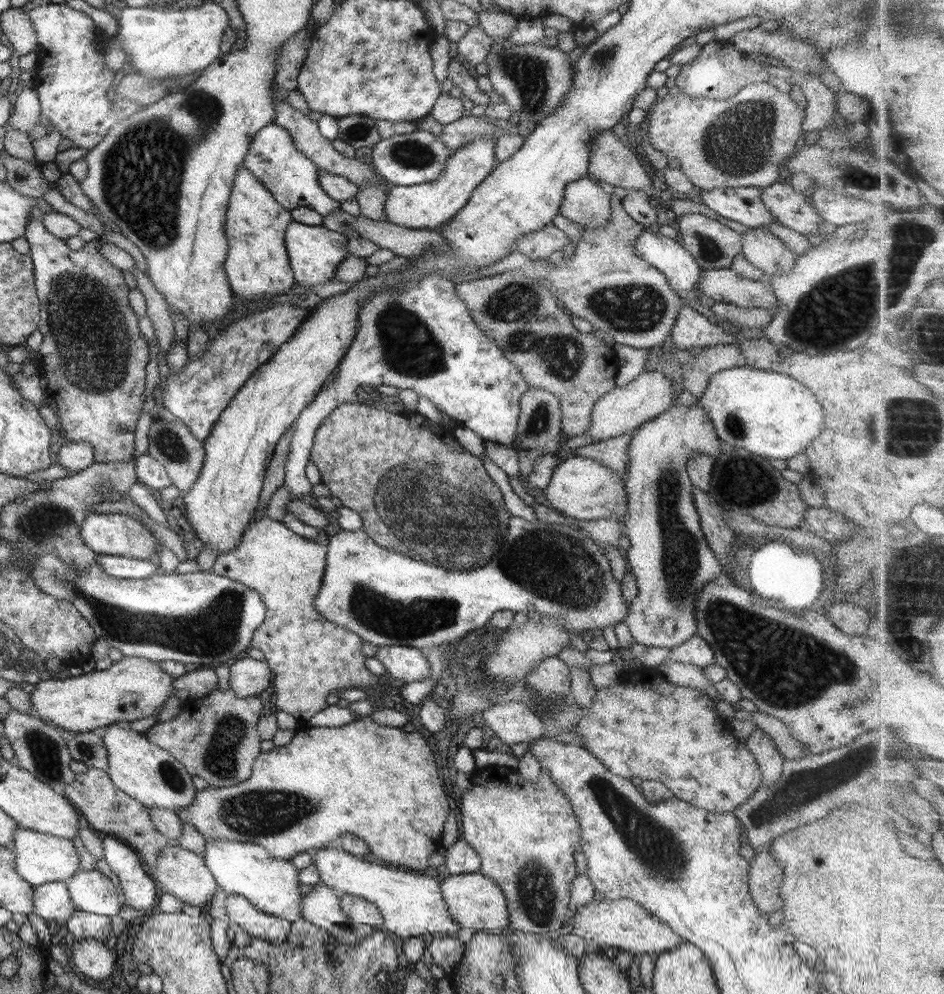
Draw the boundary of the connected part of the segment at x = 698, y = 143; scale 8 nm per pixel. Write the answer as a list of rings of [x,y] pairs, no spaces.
[[[753,83],[740,89],[727,100],[707,97],[687,97],[679,94],[653,102],[649,110],[647,140],[667,159],[677,159],[679,169],[689,179],[693,188],[708,191],[712,188],[755,187],[762,189],[783,178],[780,170],[782,160],[795,149],[795,142],[802,134],[800,124],[804,108],[797,105],[789,94],[779,92],[769,83]]]

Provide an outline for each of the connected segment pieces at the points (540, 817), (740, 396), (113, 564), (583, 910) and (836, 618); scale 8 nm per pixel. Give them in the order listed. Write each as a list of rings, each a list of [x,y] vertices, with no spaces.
[[[499,765],[476,768],[470,773],[469,782],[469,788],[459,791],[456,800],[461,814],[461,836],[479,857],[478,871],[491,878],[503,893],[510,928],[519,932],[557,933],[567,917],[571,881],[576,877],[573,852],[580,846],[580,826],[571,803],[541,766],[534,783],[527,782],[516,770]]]
[[[746,364],[726,368],[709,376],[702,395],[697,399],[703,412],[707,414],[707,419],[711,421],[717,439],[725,441],[731,450],[744,450],[748,454],[786,461],[801,452],[811,440],[815,440],[815,436],[823,428],[820,404],[817,404],[817,399],[807,388],[803,388],[799,382],[791,380],[787,375],[753,369]]]
[[[96,556],[95,562],[111,578],[139,580],[159,572],[156,560],[137,560],[119,556]]]
[[[629,899],[623,900],[592,900],[579,906],[571,920],[571,933],[584,939],[589,945],[612,953],[613,951],[625,950],[633,954],[653,954],[677,947],[683,940],[673,934],[671,930],[660,922],[654,915],[646,912],[639,904]]]
[[[837,604],[827,610],[831,624],[844,635],[868,635],[869,616],[865,610],[851,604]]]

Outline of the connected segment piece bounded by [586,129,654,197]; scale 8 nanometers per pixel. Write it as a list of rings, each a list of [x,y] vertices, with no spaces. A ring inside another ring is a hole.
[[[611,129],[590,136],[586,167],[587,177],[595,182],[603,180],[626,191],[643,190],[648,196],[654,196],[650,178],[639,165],[633,150],[623,146]]]

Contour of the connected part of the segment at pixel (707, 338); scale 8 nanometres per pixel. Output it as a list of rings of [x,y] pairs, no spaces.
[[[683,305],[670,330],[666,347],[701,349],[715,345],[727,345],[727,332],[714,325],[697,311]]]

